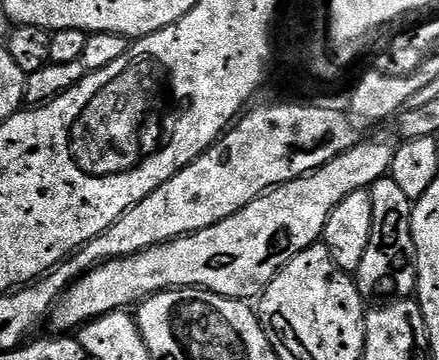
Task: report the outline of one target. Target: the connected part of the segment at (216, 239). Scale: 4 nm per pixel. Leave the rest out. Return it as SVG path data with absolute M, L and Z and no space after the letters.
M364 139L321 168L281 184L278 188L270 188L258 200L252 200L246 208L231 214L231 218L215 226L207 226L207 230L192 232L189 236L180 236L167 241L166 244L151 246L134 256L108 260L106 264L93 268L86 276L80 276L57 300L57 306L51 313L51 324L53 320L53 328L57 331L54 333L72 333L69 332L72 328L77 330L88 324L90 320L99 319L100 316L132 309L140 305L141 301L148 296L168 292L170 288L205 288L208 292L246 302L252 301L252 296L253 299L260 297L275 278L275 274L279 274L279 270L287 266L287 262L291 262L295 254L307 250L322 239L327 218L331 218L331 210L335 210L335 206L339 206L339 202L347 198L347 194L366 191L372 188L375 182L390 175L394 151L394 145L392 143L389 145L385 140L365 141Z

